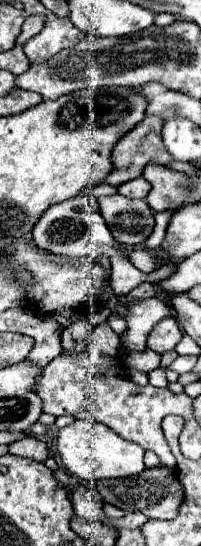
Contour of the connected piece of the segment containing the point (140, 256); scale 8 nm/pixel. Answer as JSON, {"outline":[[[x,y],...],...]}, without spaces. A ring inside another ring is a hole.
{"outline":[[[134,250],[134,252],[130,252],[128,260],[130,260],[138,270],[142,270],[142,272],[146,272],[146,274],[150,274],[150,272],[156,268],[156,260],[154,260],[154,256],[152,256],[148,250]]]}

